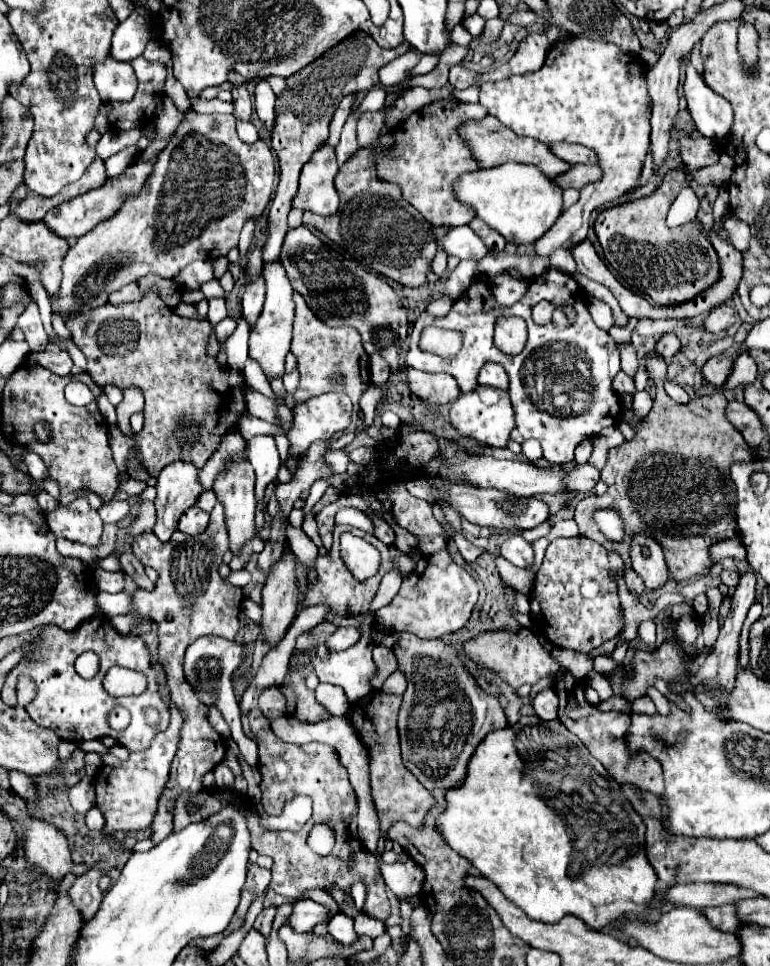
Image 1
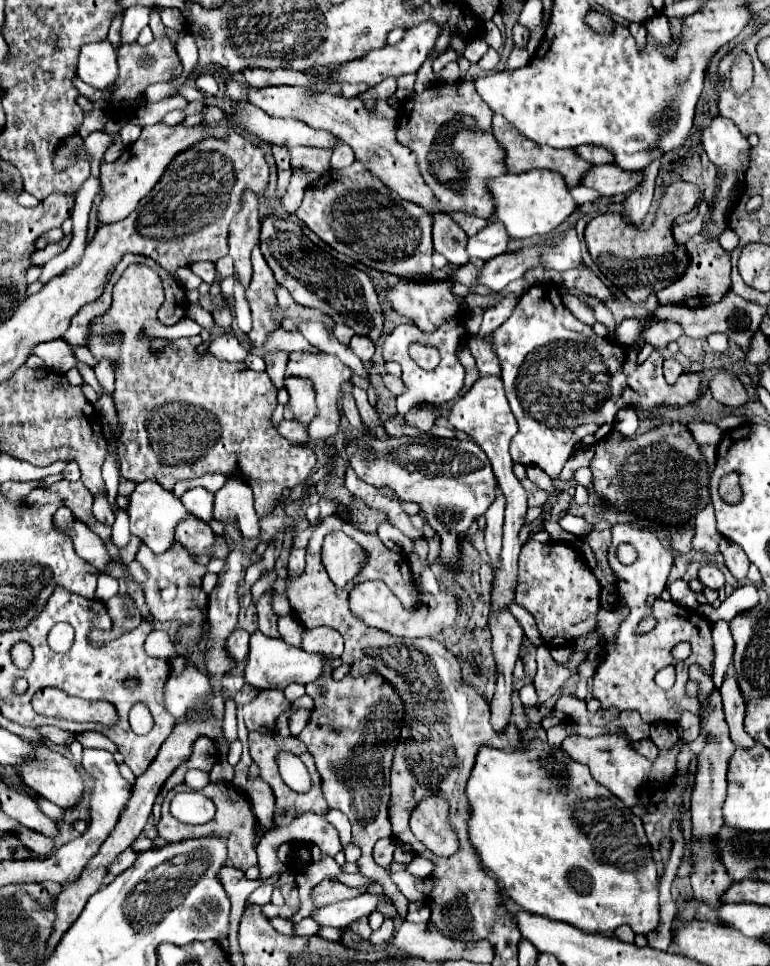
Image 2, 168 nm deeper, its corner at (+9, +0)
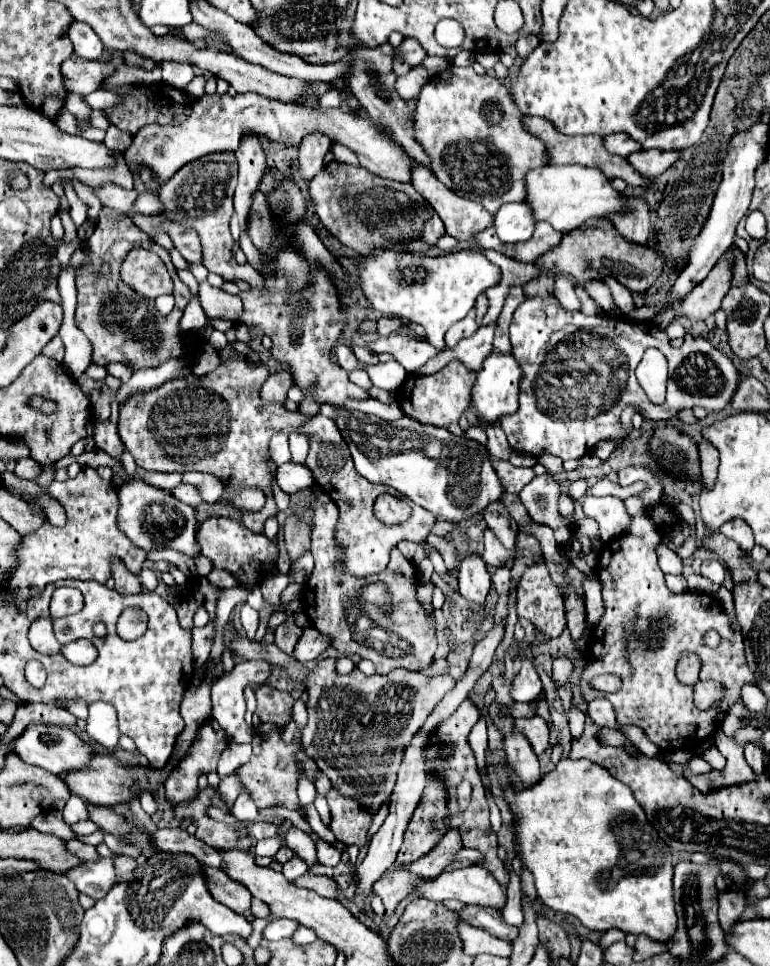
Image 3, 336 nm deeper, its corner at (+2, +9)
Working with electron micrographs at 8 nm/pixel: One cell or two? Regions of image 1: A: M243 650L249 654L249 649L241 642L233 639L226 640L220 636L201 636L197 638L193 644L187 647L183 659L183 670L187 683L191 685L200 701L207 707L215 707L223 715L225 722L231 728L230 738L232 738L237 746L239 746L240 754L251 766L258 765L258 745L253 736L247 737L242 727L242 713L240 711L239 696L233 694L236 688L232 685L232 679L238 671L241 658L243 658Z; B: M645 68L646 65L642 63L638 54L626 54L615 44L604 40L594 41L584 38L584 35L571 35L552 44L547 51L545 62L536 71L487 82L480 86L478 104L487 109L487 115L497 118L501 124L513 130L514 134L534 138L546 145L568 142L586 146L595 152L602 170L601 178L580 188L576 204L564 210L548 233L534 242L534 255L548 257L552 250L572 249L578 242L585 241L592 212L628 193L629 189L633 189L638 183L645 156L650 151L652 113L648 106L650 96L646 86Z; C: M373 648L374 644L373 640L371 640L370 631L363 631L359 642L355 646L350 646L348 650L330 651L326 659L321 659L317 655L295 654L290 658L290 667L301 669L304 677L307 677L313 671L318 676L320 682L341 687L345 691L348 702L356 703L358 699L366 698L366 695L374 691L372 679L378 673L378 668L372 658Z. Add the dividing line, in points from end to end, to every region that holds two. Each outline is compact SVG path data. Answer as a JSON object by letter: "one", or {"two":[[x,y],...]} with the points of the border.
{"A":"one","B":"one","C":"one"}

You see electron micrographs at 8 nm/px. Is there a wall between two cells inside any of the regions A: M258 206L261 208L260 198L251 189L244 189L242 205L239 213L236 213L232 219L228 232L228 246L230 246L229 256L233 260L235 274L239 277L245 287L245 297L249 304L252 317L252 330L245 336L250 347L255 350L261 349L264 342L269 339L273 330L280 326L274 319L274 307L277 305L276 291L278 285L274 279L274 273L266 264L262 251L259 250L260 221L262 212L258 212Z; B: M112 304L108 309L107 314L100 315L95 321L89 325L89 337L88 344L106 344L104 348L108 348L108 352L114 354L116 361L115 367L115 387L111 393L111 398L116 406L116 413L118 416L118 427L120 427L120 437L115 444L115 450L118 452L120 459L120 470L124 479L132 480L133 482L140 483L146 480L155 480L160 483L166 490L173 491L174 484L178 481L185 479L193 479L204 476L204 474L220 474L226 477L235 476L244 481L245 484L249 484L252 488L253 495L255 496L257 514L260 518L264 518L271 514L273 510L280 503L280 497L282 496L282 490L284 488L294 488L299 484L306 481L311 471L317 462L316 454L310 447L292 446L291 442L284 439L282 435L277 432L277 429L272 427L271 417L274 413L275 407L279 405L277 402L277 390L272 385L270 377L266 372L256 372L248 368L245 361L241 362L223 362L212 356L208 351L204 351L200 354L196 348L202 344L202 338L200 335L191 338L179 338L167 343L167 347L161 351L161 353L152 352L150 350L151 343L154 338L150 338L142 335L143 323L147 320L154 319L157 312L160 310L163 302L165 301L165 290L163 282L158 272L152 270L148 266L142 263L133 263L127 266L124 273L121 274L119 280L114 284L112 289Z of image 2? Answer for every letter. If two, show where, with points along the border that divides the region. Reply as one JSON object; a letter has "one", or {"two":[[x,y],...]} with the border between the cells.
{"A":{"two":[[258,245],[253,248],[250,254],[252,274],[247,287]]},"B":"one"}

